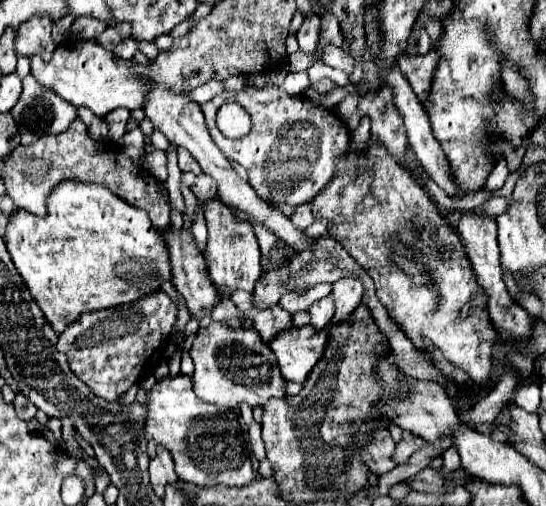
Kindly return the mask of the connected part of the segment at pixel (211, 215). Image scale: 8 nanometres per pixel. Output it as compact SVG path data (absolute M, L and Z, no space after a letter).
M207 201L203 205L207 229L209 229L209 243L207 243L207 265L211 281L217 289L227 289L229 293L237 289L253 291L255 281L263 275L261 269L261 251L257 237L253 233L253 227L245 221L239 221L233 211L219 203L219 201Z

